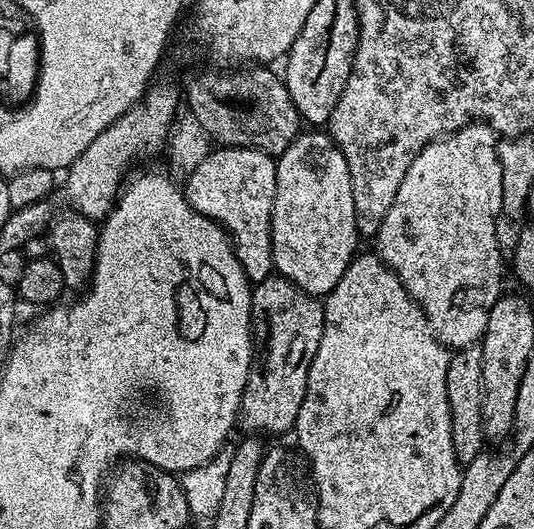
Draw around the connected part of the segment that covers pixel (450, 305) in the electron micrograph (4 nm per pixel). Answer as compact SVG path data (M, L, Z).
M471 121L458 131L453 131L450 135L443 135L440 139L433 139L423 151L418 154L416 161L408 165L408 173L400 181L400 189L394 192L394 200L380 225L376 242L376 254L387 267L393 271L394 276L402 283L403 289L410 295L411 299L421 307L423 314L426 315L427 322L434 331L434 336L446 346L447 349L461 349L477 344L481 340L482 334L488 325L488 313L492 305L500 298L500 292L494 288L494 275L500 270L498 264L498 248L500 242L495 236L494 225L496 209L501 208L501 169L498 160L498 148L496 146L496 133L492 128L486 126L481 121Z

